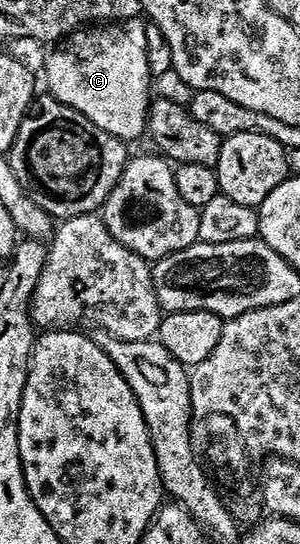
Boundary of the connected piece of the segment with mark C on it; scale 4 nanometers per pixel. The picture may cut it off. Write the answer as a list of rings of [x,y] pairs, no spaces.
[[[140,17],[122,18],[66,34],[48,51],[45,60],[43,77],[49,85],[48,93],[75,108],[75,112],[83,112],[91,124],[111,136],[130,140],[144,135],[151,101],[145,28],[146,23]]]

